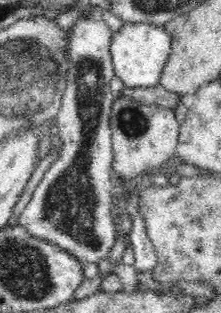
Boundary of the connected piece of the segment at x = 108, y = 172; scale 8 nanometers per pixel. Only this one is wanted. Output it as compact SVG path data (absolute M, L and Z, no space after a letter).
M98 16L77 22L71 31L72 36L69 44L71 65L67 74L63 105L55 124L62 146L58 158L46 170L44 177L32 192L31 199L18 215L17 224L24 228L30 237L58 246L82 264L98 264L101 260L105 260L105 264L111 264L113 272L122 279L125 288L133 293L139 284L133 265L125 265L122 261L113 262L110 258L110 252L120 234L118 219L112 213L112 207L114 207L112 188L115 185L115 177L113 175L113 143L109 123L112 104L116 98L110 92L110 80L114 76L114 69L112 69L112 59L108 48L110 48L113 31Z

